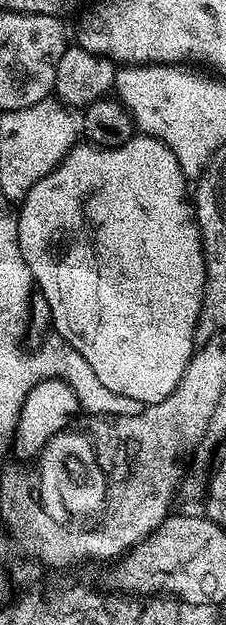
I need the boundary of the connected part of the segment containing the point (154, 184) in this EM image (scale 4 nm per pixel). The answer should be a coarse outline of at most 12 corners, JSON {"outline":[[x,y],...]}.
{"outline":[[79,143],[16,212],[53,331],[144,406],[206,285],[172,150]]}

